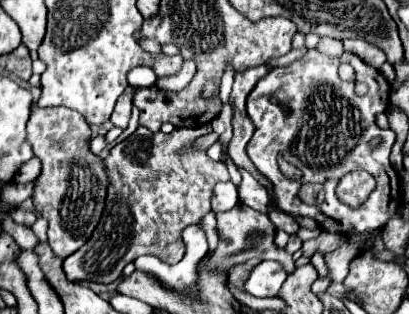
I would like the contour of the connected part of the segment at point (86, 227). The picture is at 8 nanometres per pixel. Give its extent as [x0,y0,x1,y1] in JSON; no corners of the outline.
[27,106,107,258]

